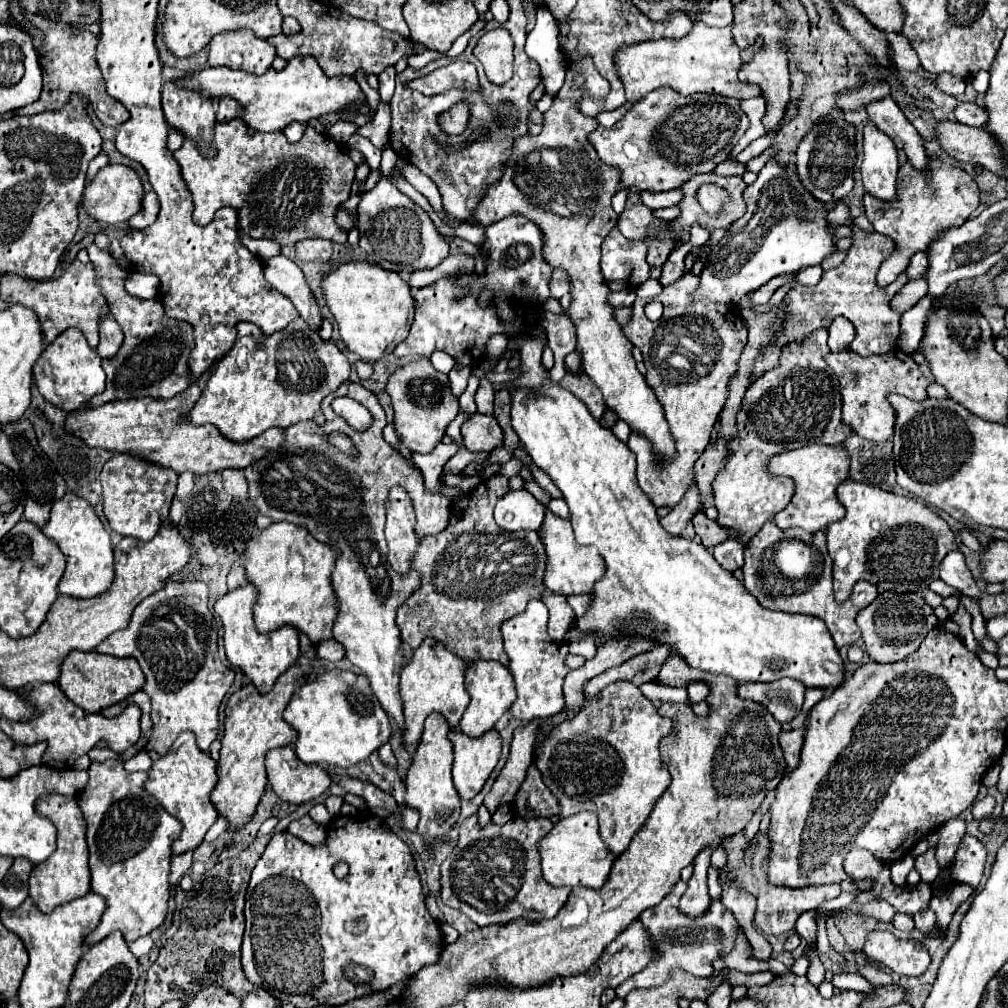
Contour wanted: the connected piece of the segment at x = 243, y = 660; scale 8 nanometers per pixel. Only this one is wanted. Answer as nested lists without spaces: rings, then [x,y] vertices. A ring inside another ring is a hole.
[[[246,584],[222,596],[216,602],[214,610],[220,616],[224,626],[224,650],[230,664],[238,666],[250,678],[250,682],[256,686],[260,694],[266,694],[274,686],[276,678],[284,674],[292,664],[296,664],[300,656],[300,644],[298,644],[298,630],[292,630],[290,626],[288,628],[284,626],[270,634],[256,632],[254,616],[252,616],[254,602],[256,602],[256,590],[250,584]]]

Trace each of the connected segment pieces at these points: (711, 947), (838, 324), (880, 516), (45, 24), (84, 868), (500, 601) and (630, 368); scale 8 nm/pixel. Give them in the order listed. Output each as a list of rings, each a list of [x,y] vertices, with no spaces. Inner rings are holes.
[[[674,892],[670,896],[666,896],[658,908],[644,910],[640,914],[640,922],[646,928],[646,932],[652,940],[652,946],[658,954],[642,972],[634,974],[630,980],[622,982],[622,986],[616,988],[618,998],[626,998],[628,992],[634,988],[660,986],[670,976],[672,968],[682,968],[688,974],[698,976],[698,978],[712,976],[712,960],[716,960],[720,956],[720,952],[728,954],[732,950],[736,930],[740,928],[736,918],[732,916],[732,912],[726,910],[720,900],[710,902],[710,908],[702,916],[688,918],[678,908],[674,908]]]
[[[834,318],[832,326],[828,328],[828,348],[832,352],[846,350],[846,346],[854,340],[854,326],[844,318]]]
[[[862,482],[840,484],[840,486],[836,488],[836,496],[838,496],[838,500],[840,500],[840,504],[846,508],[846,516],[826,528],[826,540],[828,540],[828,554],[830,554],[832,560],[834,560],[834,598],[836,598],[836,602],[840,602],[840,604],[850,598],[852,588],[854,588],[854,582],[858,582],[858,580],[866,580],[866,582],[874,584],[880,592],[886,592],[886,590],[894,590],[894,592],[922,592],[922,590],[926,590],[926,588],[930,586],[932,580],[938,578],[938,566],[940,566],[942,558],[944,558],[950,550],[956,550],[956,548],[958,548],[958,546],[956,546],[956,536],[954,536],[954,532],[948,528],[948,524],[946,524],[934,510],[930,510],[926,504],[922,504],[922,502],[918,502],[918,500],[912,500],[912,498],[906,498],[906,496],[896,496],[896,494],[886,492],[886,490],[878,488],[878,486],[870,486],[870,484],[862,484]]]
[[[24,12],[24,20],[30,22],[34,28],[38,28],[44,34],[44,44],[42,44],[42,48],[38,48],[40,66],[42,66],[42,74],[44,74],[44,88],[40,94],[40,100],[14,110],[16,116],[30,116],[30,114],[38,114],[44,110],[62,108],[68,102],[70,92],[80,92],[90,98],[90,106],[94,108],[94,112],[102,124],[120,126],[122,122],[126,122],[126,118],[130,118],[130,114],[126,114],[124,106],[106,94],[106,86],[102,82],[102,74],[96,64],[98,36],[94,36],[88,30],[70,26],[70,24],[60,24],[60,22],[50,22],[50,20],[38,18],[38,14],[30,14],[30,12]]]
[[[58,794],[42,796],[36,802],[36,812],[44,818],[48,818],[58,834],[56,834],[56,850],[46,862],[40,862],[34,866],[30,878],[28,878],[28,888],[30,888],[30,898],[34,900],[36,908],[40,912],[52,912],[56,906],[66,904],[70,900],[82,898],[90,892],[90,870],[88,870],[88,850],[86,850],[86,824],[82,818],[82,812],[78,810],[76,798],[64,798]]]
[[[494,474],[486,480],[482,480],[474,490],[470,490],[468,506],[462,514],[462,518],[456,524],[450,524],[446,530],[442,530],[438,536],[426,536],[422,540],[416,538],[414,526],[416,517],[410,498],[402,486],[392,486],[390,494],[386,498],[386,542],[388,542],[388,562],[390,566],[406,576],[410,570],[416,570],[420,574],[420,588],[412,592],[410,598],[404,600],[404,604],[398,608],[398,628],[400,628],[400,640],[406,642],[410,648],[416,648],[424,638],[436,638],[442,640],[448,650],[452,650],[462,660],[496,660],[500,664],[506,664],[506,652],[502,648],[502,634],[500,624],[506,618],[512,618],[514,614],[520,614],[528,600],[536,598],[542,600],[550,612],[550,626],[548,632],[556,640],[564,640],[570,626],[574,624],[574,610],[566,602],[566,596],[548,592],[544,588],[542,576],[546,570],[546,552],[536,532],[520,530],[520,532],[506,532],[500,530],[500,526],[494,522],[492,510],[500,496],[508,492],[508,478],[502,474]]]
[[[584,58],[576,64],[572,64],[568,68],[566,82],[564,82],[562,90],[554,98],[552,108],[544,114],[542,132],[538,136],[528,136],[526,134],[526,136],[518,136],[514,140],[512,154],[510,154],[510,158],[504,166],[504,174],[500,176],[500,180],[490,184],[490,188],[482,196],[478,208],[474,208],[474,212],[470,216],[470,222],[488,226],[488,224],[498,222],[506,216],[520,214],[520,216],[528,218],[530,222],[534,222],[540,228],[542,238],[544,238],[544,246],[542,246],[544,260],[552,268],[566,270],[566,274],[570,276],[570,296],[572,296],[572,300],[570,300],[570,312],[568,314],[570,314],[570,318],[576,326],[578,352],[580,352],[580,358],[582,358],[582,370],[602,390],[606,406],[612,408],[622,420],[626,420],[630,424],[630,428],[642,432],[652,442],[654,452],[662,460],[670,460],[674,456],[674,440],[670,438],[670,430],[666,426],[662,406],[654,398],[654,392],[650,390],[650,386],[646,386],[644,376],[636,368],[636,362],[634,362],[632,352],[630,352],[632,344],[626,342],[620,324],[612,316],[614,308],[606,302],[606,296],[608,296],[610,288],[606,286],[606,282],[600,274],[600,246],[602,246],[604,238],[608,236],[608,232],[614,228],[614,222],[618,218],[618,214],[610,206],[610,198],[618,190],[618,174],[614,174],[614,170],[610,170],[610,166],[602,166],[602,162],[598,162],[598,156],[594,154],[594,148],[590,146],[590,142],[586,138],[588,132],[598,126],[598,122],[594,118],[586,118],[586,116],[578,114],[578,110],[574,110],[574,102],[584,92],[588,92],[592,96],[606,96],[608,90],[610,90],[610,84],[594,70],[594,64],[590,62],[590,58]]]

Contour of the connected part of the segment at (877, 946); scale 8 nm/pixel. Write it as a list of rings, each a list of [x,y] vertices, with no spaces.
[[[872,930],[866,936],[864,954],[870,960],[882,960],[892,970],[910,970],[910,976],[920,976],[930,966],[930,954],[918,940],[898,940],[892,932]]]

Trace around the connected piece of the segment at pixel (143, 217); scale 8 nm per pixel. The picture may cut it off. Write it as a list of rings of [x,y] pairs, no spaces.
[[[146,192],[142,198],[142,210],[138,214],[134,214],[134,218],[130,220],[130,228],[144,228],[150,226],[150,222],[154,222],[156,214],[158,214],[160,206],[158,206],[158,198],[154,192]]]

